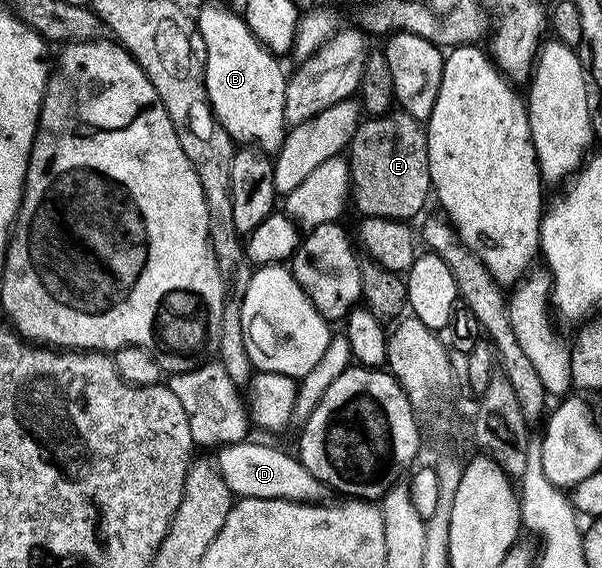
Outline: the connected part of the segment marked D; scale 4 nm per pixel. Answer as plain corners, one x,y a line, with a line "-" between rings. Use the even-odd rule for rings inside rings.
245,439
238,443
222,445
217,451
216,466
233,496
248,499
287,499
293,503
317,503
327,494
326,484
320,482
303,465
297,454
254,443

